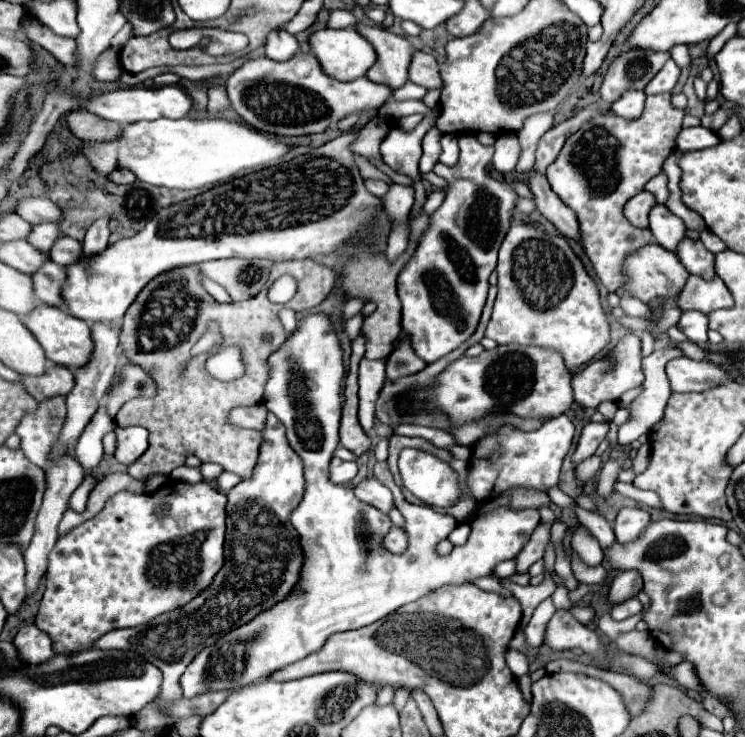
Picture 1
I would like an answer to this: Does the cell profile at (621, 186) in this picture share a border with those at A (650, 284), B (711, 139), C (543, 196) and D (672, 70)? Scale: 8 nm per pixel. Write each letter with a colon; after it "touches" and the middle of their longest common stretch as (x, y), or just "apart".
A: touches (626, 259)
B: touches (677, 137)
C: touches (567, 206)
D: touches (659, 93)

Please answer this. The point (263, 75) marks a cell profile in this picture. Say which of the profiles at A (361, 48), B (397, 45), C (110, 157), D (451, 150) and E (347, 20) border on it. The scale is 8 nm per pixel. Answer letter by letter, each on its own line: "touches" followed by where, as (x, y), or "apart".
A: touches (328, 73)
B: touches (379, 83)
C: touches (258, 128)
D: apart
E: apart

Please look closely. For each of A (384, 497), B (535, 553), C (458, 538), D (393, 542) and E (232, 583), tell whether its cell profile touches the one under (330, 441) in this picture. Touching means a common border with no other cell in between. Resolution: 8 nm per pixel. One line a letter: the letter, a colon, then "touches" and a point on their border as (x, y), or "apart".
A: touches (367, 503)
B: touches (528, 540)
C: touches (467, 537)
D: touches (390, 550)
E: touches (299, 542)

